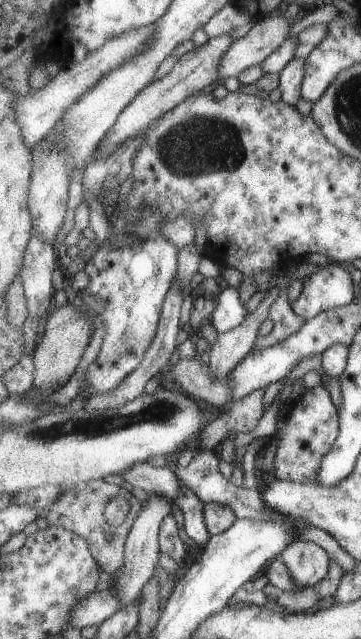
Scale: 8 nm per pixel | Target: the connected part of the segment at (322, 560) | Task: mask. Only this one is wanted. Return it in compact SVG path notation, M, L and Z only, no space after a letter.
M301 540L289 544L281 557L299 591L319 584L329 574L332 562L325 548L315 542Z

